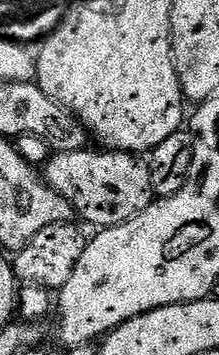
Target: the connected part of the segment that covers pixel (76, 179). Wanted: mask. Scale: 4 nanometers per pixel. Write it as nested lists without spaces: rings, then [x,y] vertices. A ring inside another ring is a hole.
[[[87,150],[84,152],[56,152],[47,159],[44,165],[44,179],[56,194],[60,194],[79,217],[83,216],[90,224],[98,224],[99,229],[114,228],[118,224],[136,218],[156,197],[152,190],[150,165],[145,159],[133,152],[112,152],[109,150]]]

